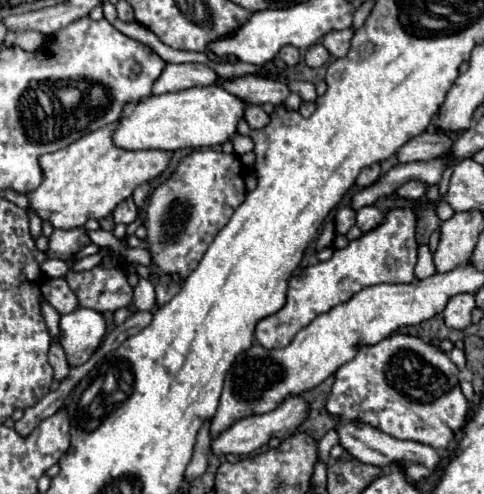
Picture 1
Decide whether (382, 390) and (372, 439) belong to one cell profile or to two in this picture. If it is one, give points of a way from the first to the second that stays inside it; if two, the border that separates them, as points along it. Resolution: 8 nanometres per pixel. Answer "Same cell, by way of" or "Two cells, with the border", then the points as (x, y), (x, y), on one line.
Two cells, with the border (338, 420), (359, 420), (361, 423), (370, 424), (370, 426), (374, 426), (374, 428), (390, 434), (394, 438), (427, 444), (440, 452)

